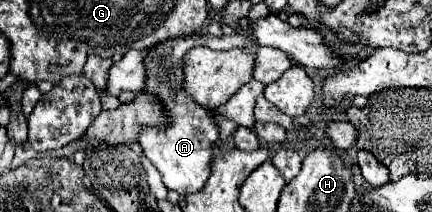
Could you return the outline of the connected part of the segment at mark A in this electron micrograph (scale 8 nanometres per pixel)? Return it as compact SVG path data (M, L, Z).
M245 34L231 36L191 36L191 40L167 40L167 44L159 44L147 54L147 90L155 92L163 106L167 108L171 120L167 130L157 130L151 126L143 126L139 134L139 144L145 150L145 156L153 162L153 166L163 176L167 190L175 190L181 196L199 192L205 180L211 176L211 162L219 144L219 130L207 110L199 108L185 92L183 92L183 72L181 60L185 52L193 46L209 46L209 48L247 48L249 38Z

